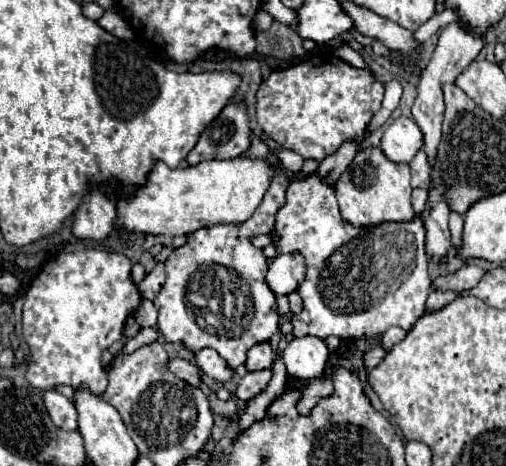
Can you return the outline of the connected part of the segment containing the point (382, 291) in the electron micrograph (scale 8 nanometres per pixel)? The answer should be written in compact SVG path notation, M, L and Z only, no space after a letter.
M311 175L309 179L303 181L291 181L289 189L287 189L287 201L285 205L279 209L279 215L275 217L275 243L277 243L277 253L291 253L291 251L299 251L305 257L307 263L307 277L305 281L297 287L297 293L303 299L303 311L299 315L293 315L291 323L293 323L293 335L295 337L305 337L305 335L315 335L315 337L341 337L341 339L373 339L379 341L381 333L391 327L391 325L399 325L405 331L409 331L413 327L413 323L425 313L425 299L431 293L431 279L427 273L427 259L425 259L425 223L421 215L415 215L411 221L401 221L401 223L381 223L375 227L353 227L351 223L347 223L337 207L337 199L335 199L335 191L317 175Z

